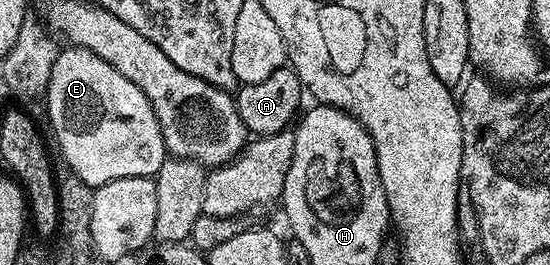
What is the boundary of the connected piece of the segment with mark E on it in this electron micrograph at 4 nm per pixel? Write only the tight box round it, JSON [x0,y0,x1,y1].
[45,47,169,187]

